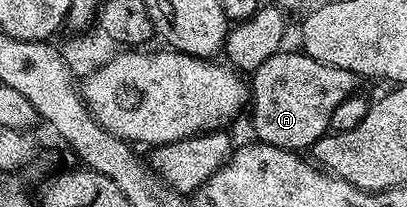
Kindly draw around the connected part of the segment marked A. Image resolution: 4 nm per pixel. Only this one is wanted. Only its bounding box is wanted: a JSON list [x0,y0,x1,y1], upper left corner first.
[249,49,359,151]

